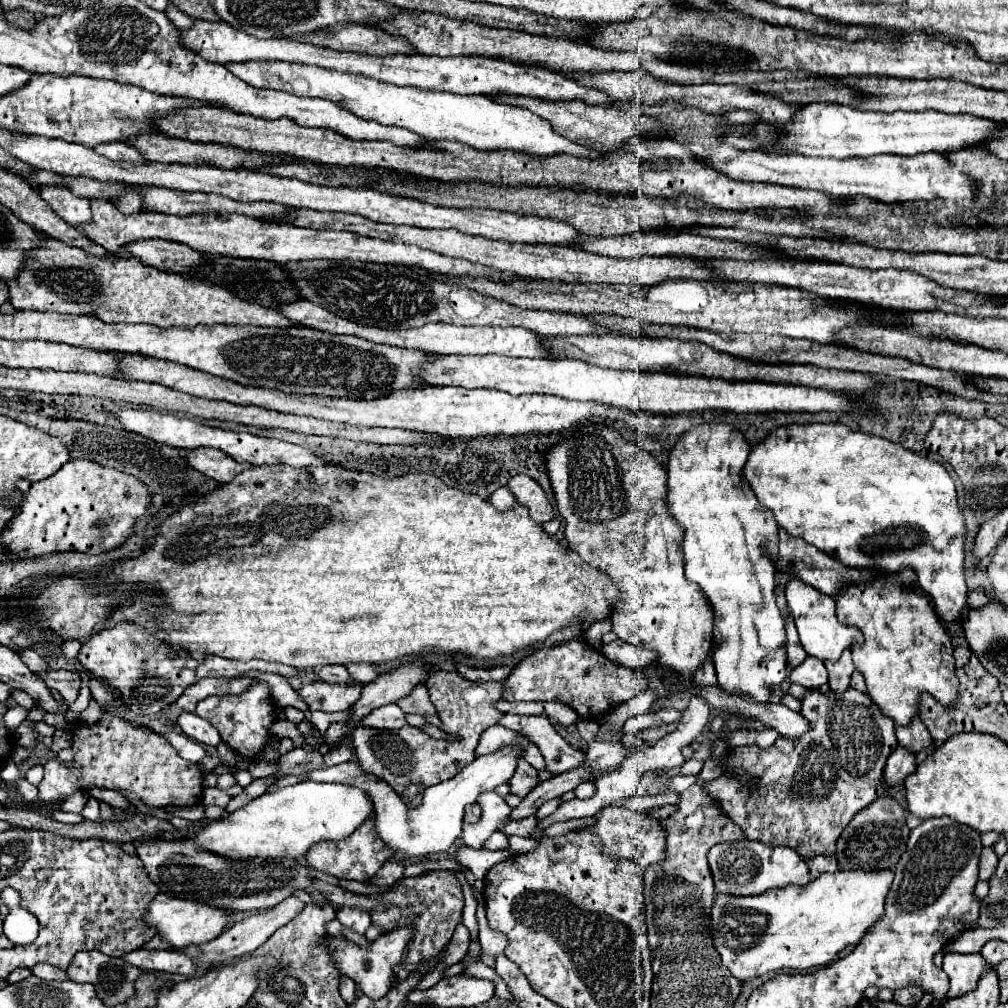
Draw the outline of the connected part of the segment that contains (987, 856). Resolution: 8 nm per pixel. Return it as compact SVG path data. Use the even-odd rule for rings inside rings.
M985 847L979 861L979 879L989 879L995 873L997 863L999 863L999 857L995 855L993 847Z

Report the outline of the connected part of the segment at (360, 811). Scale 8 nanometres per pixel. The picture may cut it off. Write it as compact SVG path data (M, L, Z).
M305 781L273 793L263 793L245 807L191 833L187 839L195 841L199 849L219 853L219 857L299 857L315 843L349 837L371 815L371 811L373 803L359 787Z

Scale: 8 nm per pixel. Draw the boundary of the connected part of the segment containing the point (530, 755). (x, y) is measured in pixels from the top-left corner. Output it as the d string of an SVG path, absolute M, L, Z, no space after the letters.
M529 743L529 747L525 749L525 761L531 763L537 771L545 771L545 769L547 769L547 767L545 767L545 761L543 761L543 755L539 753L537 745L531 745L531 743Z

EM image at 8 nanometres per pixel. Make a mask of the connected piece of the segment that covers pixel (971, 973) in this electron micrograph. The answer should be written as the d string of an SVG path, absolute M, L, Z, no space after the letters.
M945 953L943 971L949 975L949 981L951 981L949 997L961 997L965 993L975 991L979 977L991 967L995 965L983 961L979 953L969 953L969 955Z

